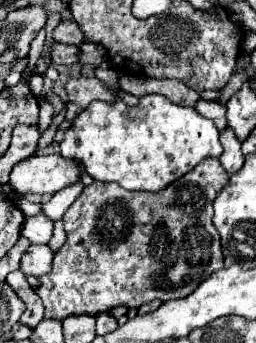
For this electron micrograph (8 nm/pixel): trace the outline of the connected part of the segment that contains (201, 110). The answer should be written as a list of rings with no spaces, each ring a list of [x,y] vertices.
[[[200,98],[200,102],[196,102],[194,108],[196,108],[196,112],[198,112],[200,116],[210,118],[220,132],[226,128],[226,118],[224,118],[226,106],[218,104],[218,102],[208,102],[208,100],[202,100],[202,98]]]

